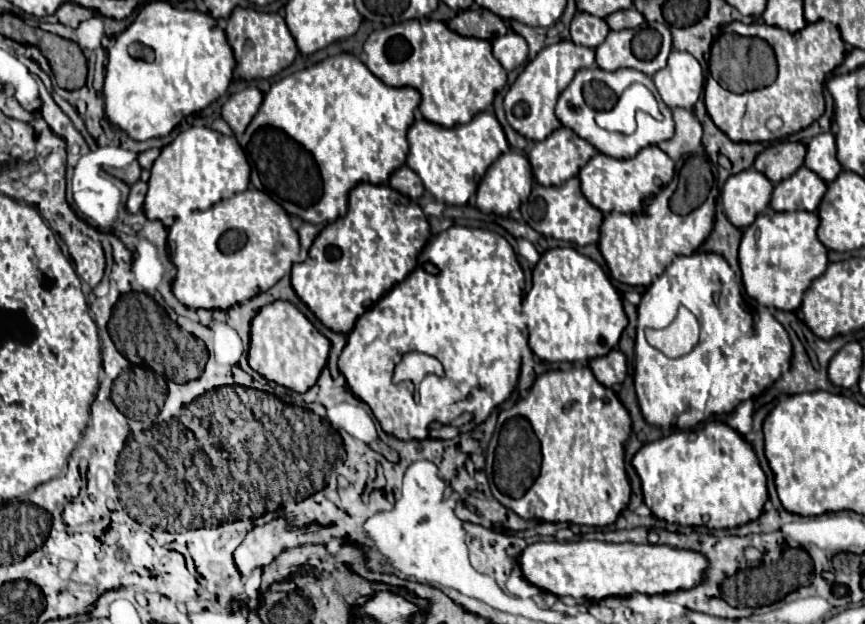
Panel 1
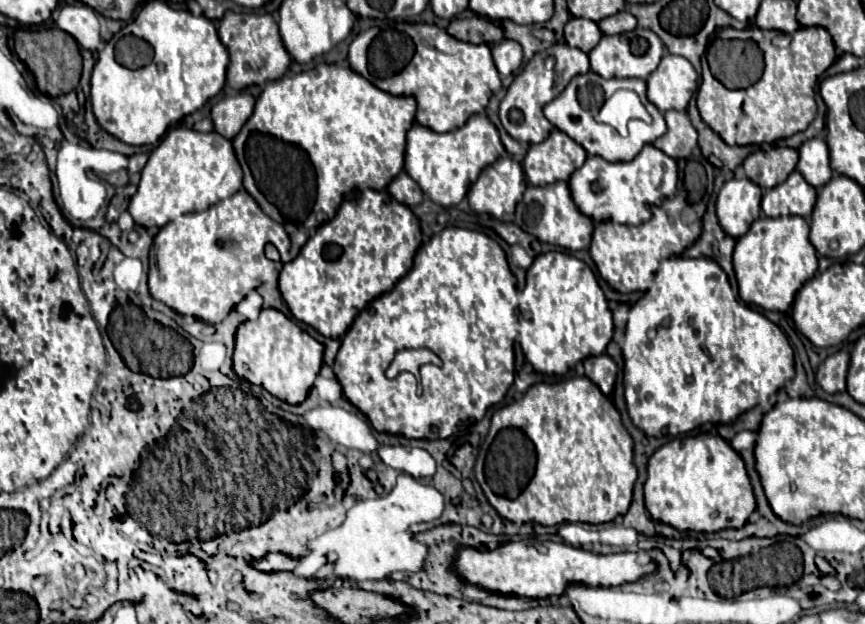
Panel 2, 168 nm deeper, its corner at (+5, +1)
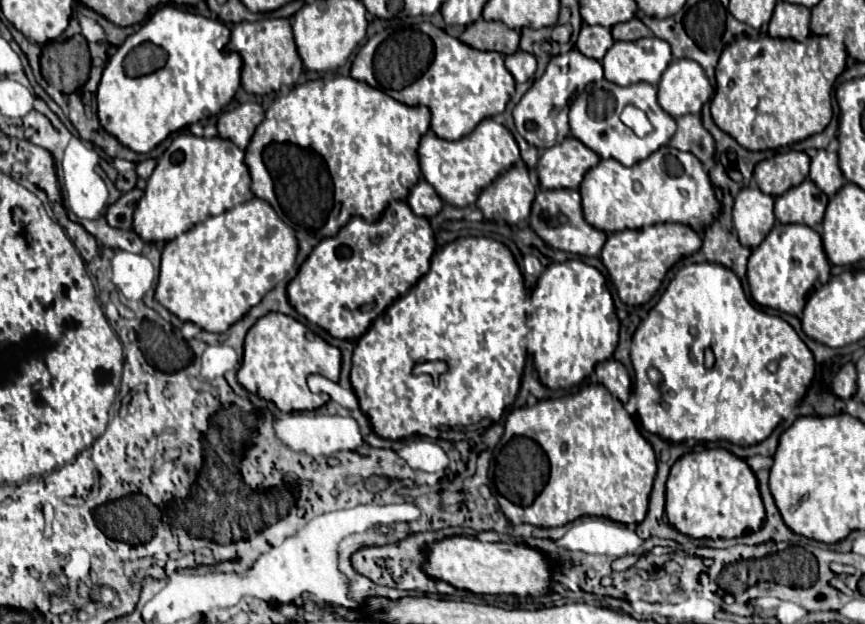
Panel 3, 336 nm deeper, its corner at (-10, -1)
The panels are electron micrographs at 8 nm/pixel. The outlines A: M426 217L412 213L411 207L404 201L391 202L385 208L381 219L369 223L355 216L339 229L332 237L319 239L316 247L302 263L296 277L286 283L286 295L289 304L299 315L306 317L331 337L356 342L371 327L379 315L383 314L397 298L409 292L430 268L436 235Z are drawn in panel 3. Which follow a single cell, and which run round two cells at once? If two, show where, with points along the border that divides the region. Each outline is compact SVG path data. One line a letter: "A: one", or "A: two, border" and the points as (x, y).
A: one

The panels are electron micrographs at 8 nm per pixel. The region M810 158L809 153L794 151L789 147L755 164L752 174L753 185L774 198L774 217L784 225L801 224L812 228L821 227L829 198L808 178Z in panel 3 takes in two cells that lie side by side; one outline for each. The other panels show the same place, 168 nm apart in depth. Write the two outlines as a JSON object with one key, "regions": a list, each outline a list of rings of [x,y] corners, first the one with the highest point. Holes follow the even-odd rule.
{"regions":[[[[791,147],[779,150],[773,157],[755,164],[753,185],[773,198],[780,197],[808,178],[810,158],[809,153]]],[[[807,178],[800,185],[774,198],[774,217],[784,225],[801,224],[819,228],[828,202],[827,195]]]]}

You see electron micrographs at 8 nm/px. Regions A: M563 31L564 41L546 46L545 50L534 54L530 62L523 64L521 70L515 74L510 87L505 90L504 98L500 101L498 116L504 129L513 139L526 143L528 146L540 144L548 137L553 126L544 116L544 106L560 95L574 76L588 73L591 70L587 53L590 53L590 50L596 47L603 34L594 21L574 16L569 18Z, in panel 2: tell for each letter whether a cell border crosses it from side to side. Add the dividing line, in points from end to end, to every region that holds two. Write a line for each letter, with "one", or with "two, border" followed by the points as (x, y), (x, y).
A: two, border (563, 41), (571, 46), (580, 48), (586, 54)

